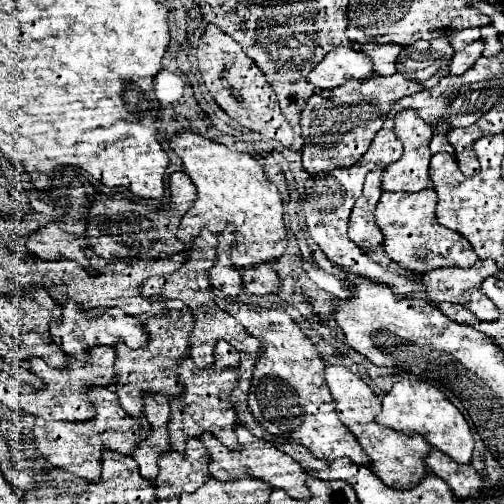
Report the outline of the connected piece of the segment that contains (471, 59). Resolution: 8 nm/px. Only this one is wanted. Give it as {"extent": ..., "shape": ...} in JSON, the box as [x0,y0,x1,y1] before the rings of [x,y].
{"extent":[451,42,483,74],"shape":[[[475,42],[475,44],[467,46],[465,50],[455,52],[453,60],[451,60],[451,74],[463,74],[465,72],[463,68],[471,68],[475,64],[475,60],[481,56],[481,50],[483,50],[483,46],[479,42]]]}

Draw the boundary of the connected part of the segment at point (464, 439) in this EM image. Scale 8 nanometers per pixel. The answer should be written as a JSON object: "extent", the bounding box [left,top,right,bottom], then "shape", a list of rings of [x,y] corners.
{"extent":[375,378,473,464],"shape":[[[405,378],[395,382],[393,388],[383,396],[383,408],[377,414],[375,422],[387,428],[395,428],[401,432],[417,432],[421,434],[433,448],[449,454],[453,460],[467,464],[473,452],[473,434],[463,418],[463,414],[447,400],[447,396],[437,390],[433,384],[423,379]]]}

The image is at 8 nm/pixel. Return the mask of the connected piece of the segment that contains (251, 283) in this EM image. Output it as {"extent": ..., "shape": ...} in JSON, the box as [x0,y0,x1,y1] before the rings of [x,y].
{"extent":[241,262,279,296],"shape":[[[265,262],[261,266],[241,268],[241,276],[243,276],[245,290],[251,294],[257,294],[257,296],[277,292],[277,288],[279,288],[277,272],[273,270],[273,266],[269,262]]]}

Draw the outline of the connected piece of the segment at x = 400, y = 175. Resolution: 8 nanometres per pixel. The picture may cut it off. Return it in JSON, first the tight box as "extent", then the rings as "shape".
{"extent":[383,110,433,192],"shape":[[[401,110],[395,116],[395,134],[397,138],[403,142],[403,156],[386,168],[383,174],[383,190],[403,190],[403,192],[419,192],[425,188],[433,188],[433,180],[429,178],[429,160],[431,160],[431,152],[429,152],[429,142],[433,138],[433,132],[429,128],[429,124],[425,124],[417,110]]]}

